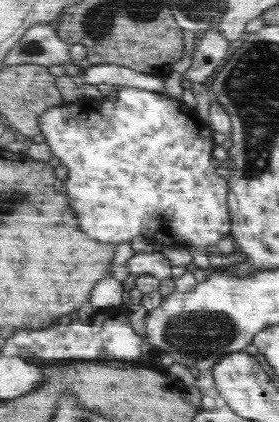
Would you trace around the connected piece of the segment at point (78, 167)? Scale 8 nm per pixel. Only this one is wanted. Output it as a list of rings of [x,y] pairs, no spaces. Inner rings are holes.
[[[121,86],[116,91],[116,101],[107,101],[106,97],[100,100],[90,100],[83,97],[77,103],[68,103],[60,107],[52,107],[46,113],[42,113],[38,119],[38,125],[41,126],[40,139],[46,141],[50,147],[51,155],[58,157],[61,165],[68,168],[68,178],[65,180],[66,193],[69,194],[70,205],[73,206],[78,217],[82,217],[82,229],[90,233],[96,241],[108,241],[113,244],[124,244],[131,242],[134,237],[141,235],[149,241],[167,245],[168,248],[183,247],[190,249],[195,246],[200,249],[212,249],[218,245],[220,239],[228,235],[230,231],[230,210],[229,198],[226,197],[226,181],[218,175],[214,175],[214,166],[212,165],[212,135],[210,135],[210,125],[204,123],[196,108],[190,108],[181,101],[176,101],[172,97],[164,97],[160,92],[152,89],[138,89],[133,87]]]

